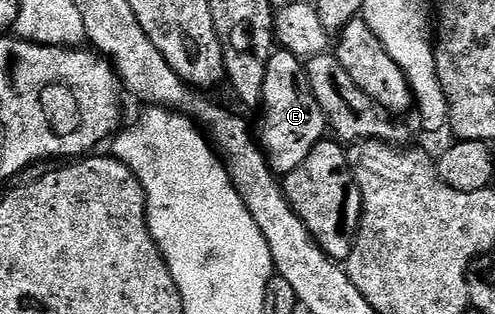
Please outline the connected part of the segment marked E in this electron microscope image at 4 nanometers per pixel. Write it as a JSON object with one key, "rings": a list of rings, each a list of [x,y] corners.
{"rings":[[[284,48],[275,50],[267,65],[260,104],[261,110],[264,109],[264,130],[261,133],[259,130],[258,140],[268,156],[270,167],[278,175],[294,171],[294,167],[314,151],[316,144],[325,140],[328,129],[322,107],[318,106],[310,91],[304,66],[301,58]]]}

